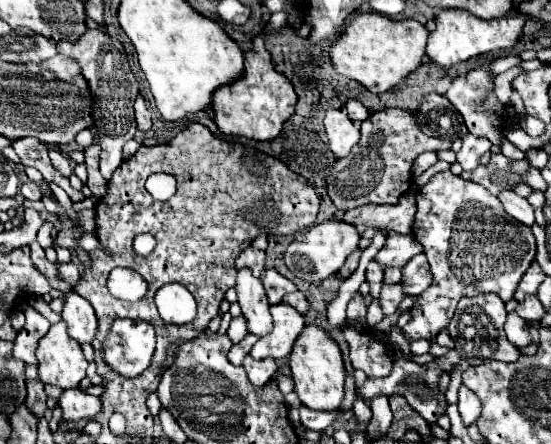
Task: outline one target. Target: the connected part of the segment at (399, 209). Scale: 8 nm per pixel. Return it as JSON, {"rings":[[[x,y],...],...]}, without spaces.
{"rings":[[[412,189],[406,195],[402,195],[402,199],[396,205],[362,205],[352,211],[346,211],[344,221],[356,225],[360,233],[368,225],[392,225],[392,231],[400,235],[410,235],[414,213],[416,213],[416,197]]]}

